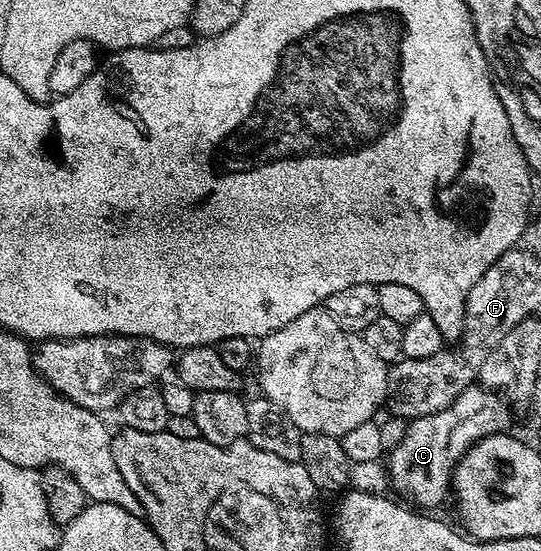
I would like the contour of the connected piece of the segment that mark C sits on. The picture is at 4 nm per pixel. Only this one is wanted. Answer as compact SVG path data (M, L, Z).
M477 383L464 387L462 394L444 411L424 415L407 424L403 439L389 450L384 461L389 484L407 493L415 501L415 506L426 511L433 510L430 509L433 505L440 504L445 497L447 500L459 459L476 442L493 433L507 432L511 428L510 413L512 406L501 393Z

